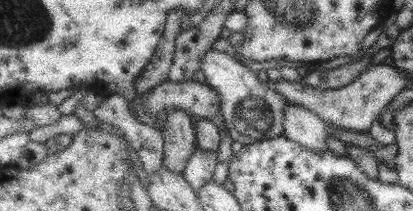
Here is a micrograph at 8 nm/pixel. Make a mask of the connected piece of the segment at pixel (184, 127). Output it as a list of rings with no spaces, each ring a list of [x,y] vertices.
[[[184,109],[168,112],[163,121],[165,138],[164,165],[183,174],[188,159],[197,147],[196,119]]]

